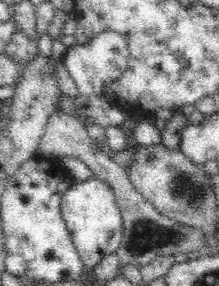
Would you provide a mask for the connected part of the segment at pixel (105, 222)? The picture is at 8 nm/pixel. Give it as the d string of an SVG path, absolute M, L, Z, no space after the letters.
M96 176L81 182L72 179L70 187L60 197L59 213L84 268L92 268L102 257L116 253L122 238L122 219L112 191Z

